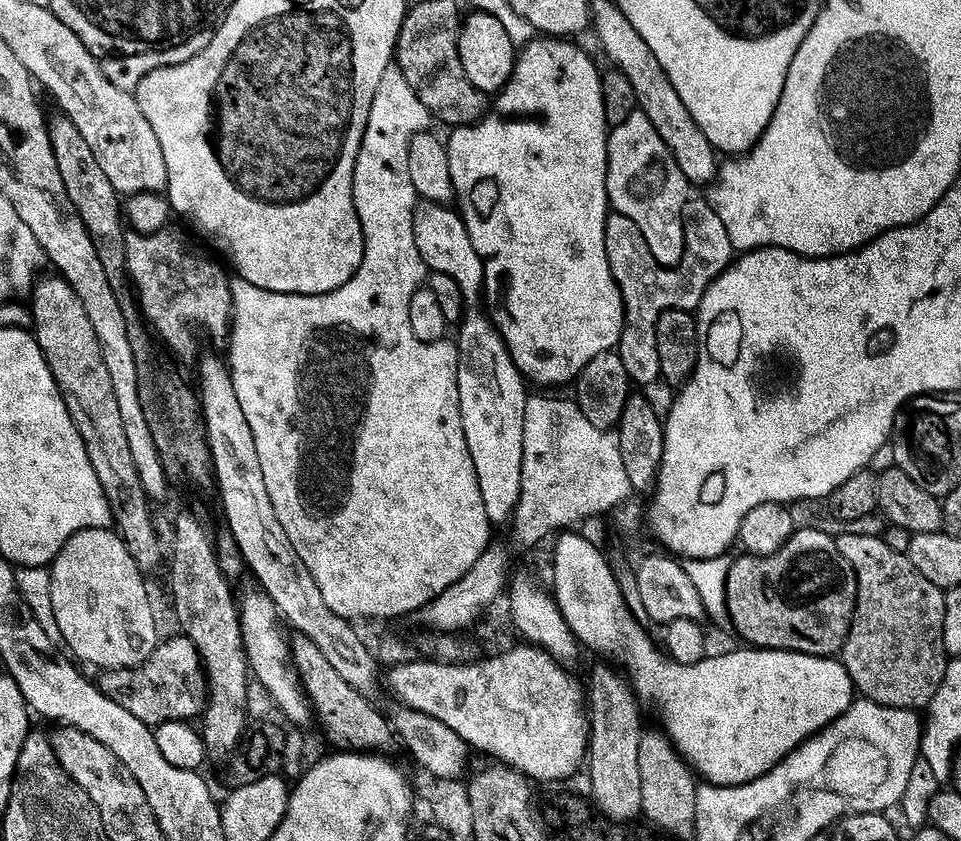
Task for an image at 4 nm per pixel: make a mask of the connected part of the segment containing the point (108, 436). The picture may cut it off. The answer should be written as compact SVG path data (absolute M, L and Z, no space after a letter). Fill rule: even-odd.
M51 275L39 277L30 292L34 338L60 387L70 418L84 437L87 458L107 496L115 531L141 571L150 572L160 560L160 544L150 514L152 506L130 454L103 351L76 292L60 275Z

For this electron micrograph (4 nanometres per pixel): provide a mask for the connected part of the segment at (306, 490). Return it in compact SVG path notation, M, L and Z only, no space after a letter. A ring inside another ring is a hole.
M389 66L378 82L378 90L374 90L374 102L370 106L370 116L366 122L366 130L364 131L362 142L360 143L360 153L356 159L354 178L352 179L352 196L356 199L356 213L360 216L360 226L362 228L362 234L364 235L362 262L358 266L358 270L345 284L338 286L332 291L332 296L320 296L320 300L296 300L296 292L288 292L285 296L268 296L268 291L262 290L250 282L239 278L231 281L232 313L230 331L226 339L226 344L234 344L234 354L238 354L238 356L234 358L234 366L228 366L228 370L232 373L234 393L238 394L238 403L242 406L242 412L245 414L246 426L250 426L250 434L254 438L254 450L258 454L258 466L262 470L262 482L266 486L266 494L274 506L274 514L278 518L278 522L282 526L286 538L290 541L291 545L294 546L298 558L302 560L307 570L313 575L314 582L317 583L318 590L322 594L322 598L330 606L330 610L334 610L339 616L347 617L351 614L350 612L356 611L360 616L407 617L410 612L418 610L424 603L430 602L440 591L444 591L452 583L458 582L458 580L474 566L474 562L478 560L478 556L482 554L484 548L490 544L490 539L488 539L490 523L483 506L482 494L479 493L479 484L476 481L475 468L472 465L471 456L467 450L467 442L463 434L462 418L459 414L458 386L456 385L457 345L448 338L443 340L419 340L414 334L414 330L410 330L410 298L414 294L414 290L425 283L424 275L426 275L426 269L422 262L422 254L418 254L418 246L414 246L410 204L408 208L407 202L404 201L404 192L400 187L406 184L408 180L408 140L414 133L421 131L421 129L427 125L424 124L427 120L430 120L430 113L428 109L425 108L424 103L419 100L415 89L408 83L408 78L403 69L397 66ZM294 344L300 346L300 348L298 348L298 354L294 354L294 352L296 352L296 350L294 350Z

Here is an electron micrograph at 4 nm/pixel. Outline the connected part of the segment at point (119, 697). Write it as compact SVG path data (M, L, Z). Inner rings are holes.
M180 634L161 639L150 654L133 667L103 669L96 678L100 692L112 701L129 710L143 724L154 728L170 720L188 720L192 717L190 700L180 696L180 672L195 662L196 654L191 645L186 644L185 637ZM184 645L184 646L183 646Z

